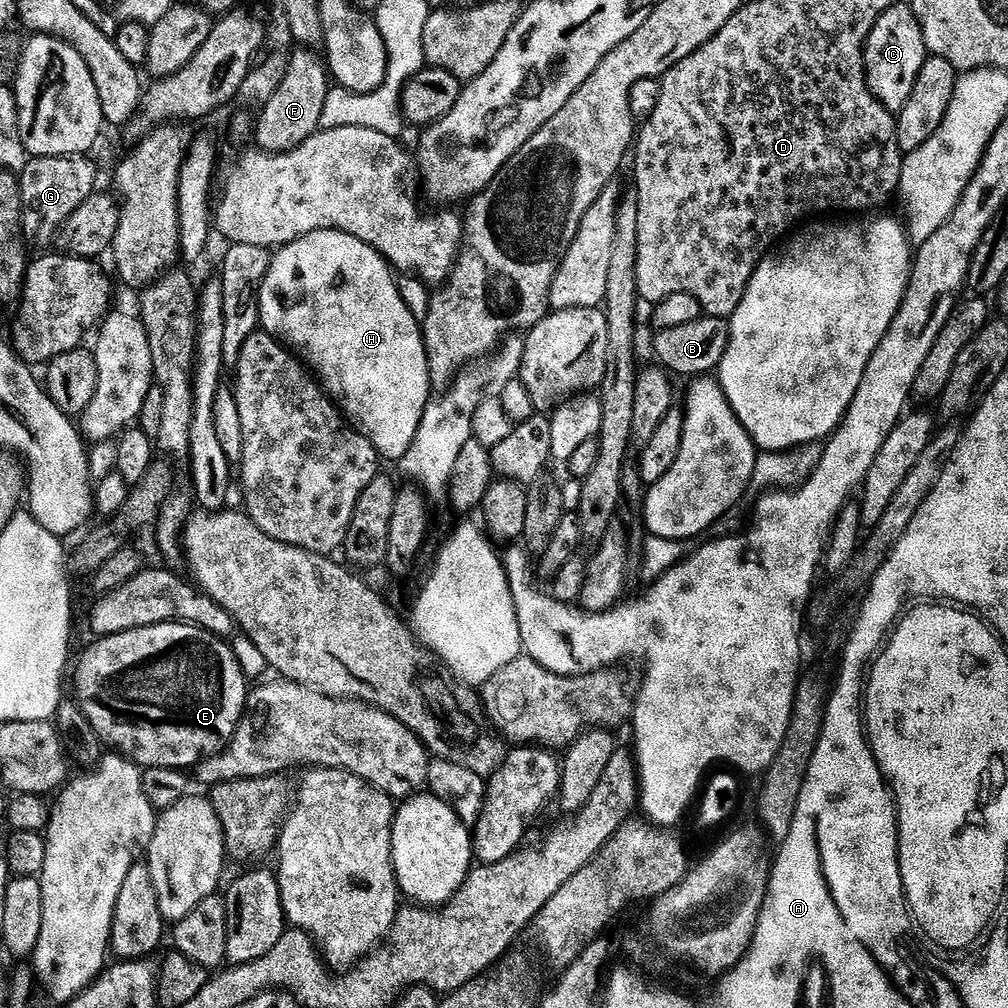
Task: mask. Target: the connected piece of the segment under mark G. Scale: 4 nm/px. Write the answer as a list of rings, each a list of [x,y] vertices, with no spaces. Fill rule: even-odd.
[[[37,156],[29,159],[28,164],[18,174],[20,197],[24,207],[24,239],[44,248],[60,232],[60,227],[71,221],[73,214],[83,204],[88,204],[88,195],[96,184],[96,168],[84,156]]]

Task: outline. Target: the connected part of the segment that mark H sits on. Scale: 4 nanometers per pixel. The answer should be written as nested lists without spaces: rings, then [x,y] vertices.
[[[334,228],[322,230],[321,232],[308,232],[305,237],[290,242],[271,257],[269,270],[265,274],[263,284],[260,285],[258,291],[260,305],[259,327],[268,335],[275,336],[277,340],[291,346],[303,357],[307,367],[315,373],[319,383],[331,393],[345,417],[375,446],[376,451],[380,453],[385,461],[394,460],[394,462],[400,462],[407,451],[410,450],[415,435],[418,434],[419,423],[422,422],[429,393],[432,391],[432,380],[428,377],[428,355],[424,349],[424,334],[421,325],[418,323],[417,317],[416,320],[412,317],[412,312],[408,309],[403,294],[396,289],[396,280],[392,275],[394,275],[394,272],[388,261],[366,242],[362,242],[345,232],[338,232]]]

